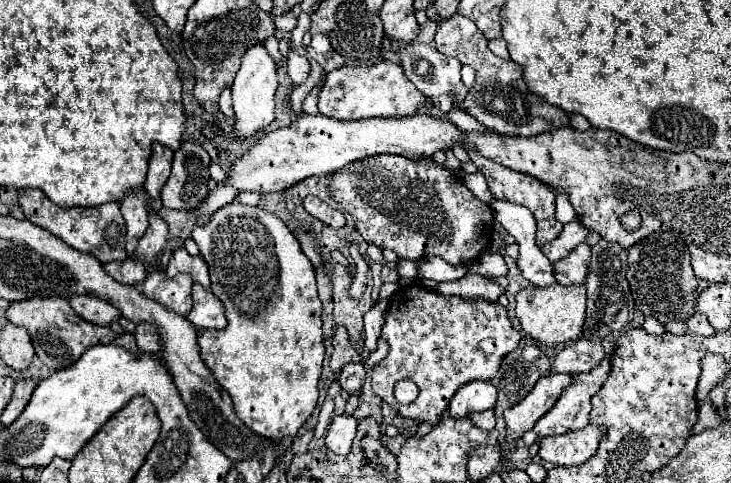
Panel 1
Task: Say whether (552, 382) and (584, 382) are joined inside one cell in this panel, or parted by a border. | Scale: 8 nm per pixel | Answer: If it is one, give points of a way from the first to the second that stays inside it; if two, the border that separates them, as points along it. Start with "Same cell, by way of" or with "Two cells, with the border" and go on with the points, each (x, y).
Two cells, with the border (533, 430), (535, 423), (538, 423), (539, 419), (553, 408), (553, 405), (557, 403), (559, 397), (563, 394), (563, 391), (575, 382), (574, 376)

